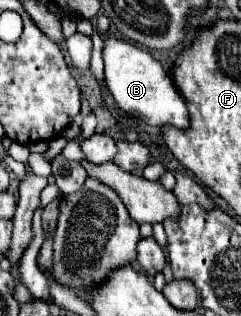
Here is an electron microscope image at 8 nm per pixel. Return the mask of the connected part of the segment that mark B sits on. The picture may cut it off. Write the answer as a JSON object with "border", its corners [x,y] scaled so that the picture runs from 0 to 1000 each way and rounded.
{"border":[[[444,111],[427,123],[427,193],[436,193],[436,263],[461,288],[485,332],[552,364],[593,377],[610,396],[676,402],[676,396],[726,396],[743,408],[776,408],[784,364],[759,307],[743,301],[718,250],[693,237],[676,206],[593,149],[519,130],[502,117]]]}

